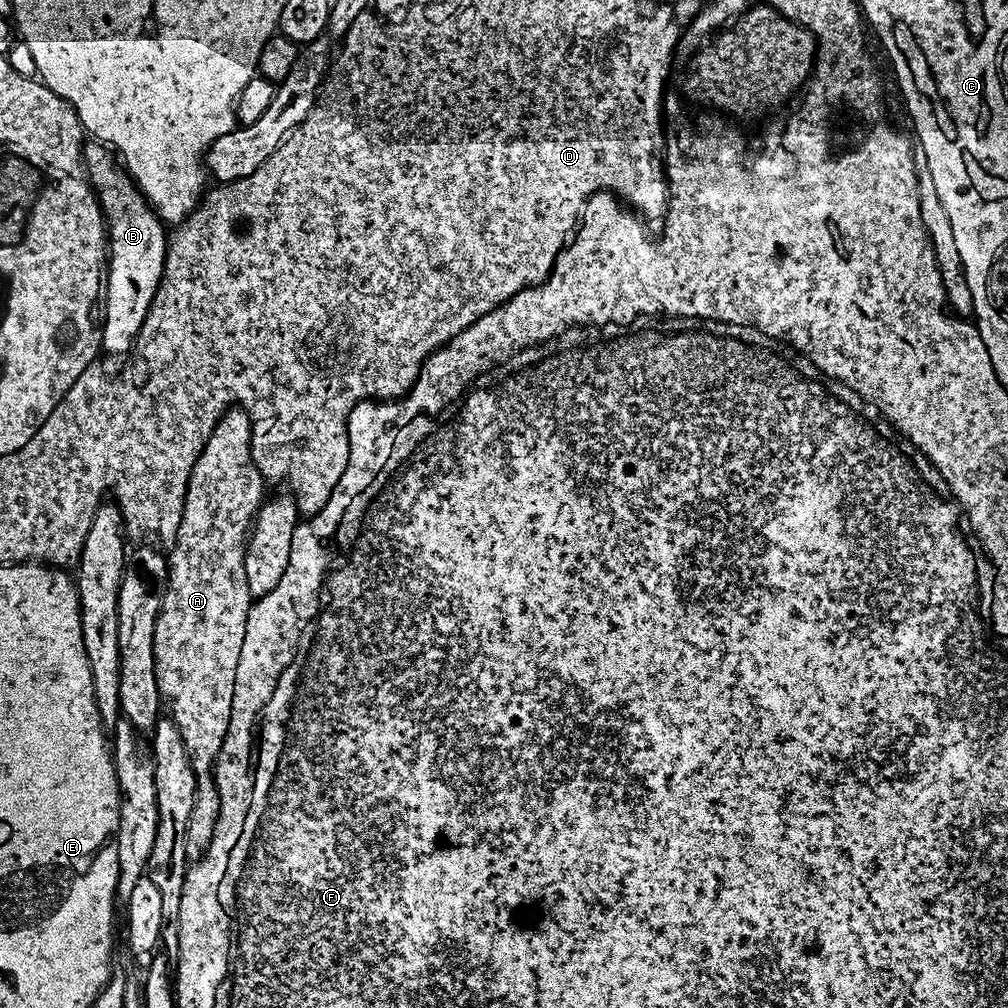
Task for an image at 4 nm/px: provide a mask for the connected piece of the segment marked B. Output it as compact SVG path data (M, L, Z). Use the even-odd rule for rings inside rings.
M99 142L85 143L82 148L84 171L88 182L100 202L100 211L104 214L106 225L106 239L108 241L108 263L106 265L106 291L102 297L102 348L112 356L123 357L131 353L136 335L142 330L142 322L146 322L146 314L154 302L154 294L160 285L164 273L164 259L168 253L169 237L164 236L166 225L153 210L148 199L140 193L140 188L123 163L106 144Z

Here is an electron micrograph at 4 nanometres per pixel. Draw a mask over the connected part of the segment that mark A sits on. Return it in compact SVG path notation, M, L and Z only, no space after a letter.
M229 410L212 428L210 438L192 467L184 509L180 515L174 539L176 545L167 553L168 579L164 585L162 606L154 626L154 670L158 678L161 701L170 711L170 719L178 726L190 766L196 775L194 810L186 826L186 854L195 862L204 856L210 846L220 813L220 795L216 789L214 769L216 756L222 750L234 702L234 682L238 674L238 658L246 638L248 610L254 603L250 586L246 582L244 553L254 517L265 497L266 481L252 463L252 423L243 410Z

